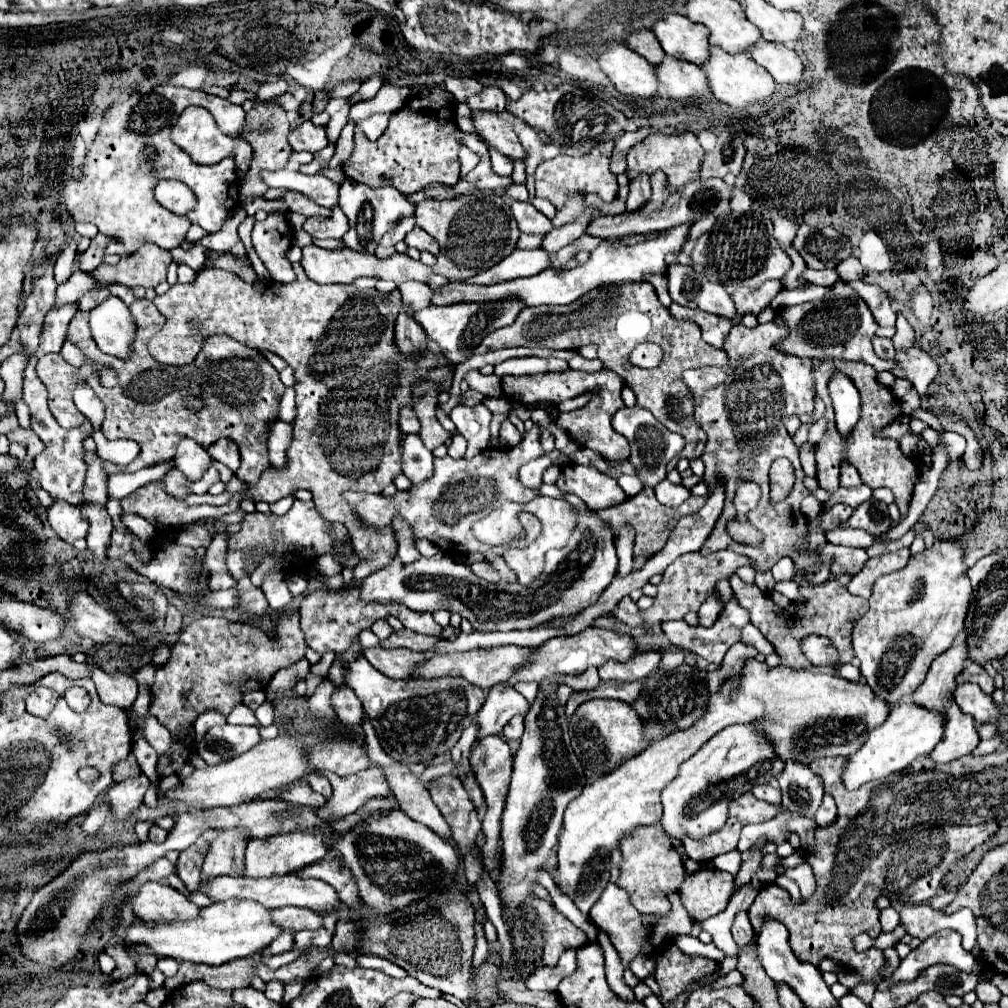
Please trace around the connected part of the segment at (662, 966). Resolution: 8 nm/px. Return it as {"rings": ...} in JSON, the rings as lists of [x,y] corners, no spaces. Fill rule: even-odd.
{"rings":[[[660,956],[658,968],[656,968],[656,982],[660,986],[660,998],[664,1002],[676,998],[684,992],[684,988],[706,974],[712,974],[716,970],[716,962],[702,958],[702,956]]]}

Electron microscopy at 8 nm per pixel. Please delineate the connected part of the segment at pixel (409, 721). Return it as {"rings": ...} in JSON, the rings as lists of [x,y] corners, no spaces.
{"rings":[[[364,656],[346,666],[346,686],[350,686],[362,702],[366,716],[376,728],[382,750],[402,764],[430,762],[448,754],[458,742],[462,730],[474,722],[476,712],[486,700],[484,690],[464,678],[432,678],[408,682],[390,680],[374,666],[368,666]]]}

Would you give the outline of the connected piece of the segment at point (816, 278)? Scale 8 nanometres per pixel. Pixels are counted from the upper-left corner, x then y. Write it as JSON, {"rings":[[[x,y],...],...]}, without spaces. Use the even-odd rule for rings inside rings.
{"rings":[[[808,268],[804,272],[804,280],[812,282],[812,284],[824,284],[824,286],[832,286],[834,282],[838,282],[840,278],[836,276],[834,270],[812,270]]]}

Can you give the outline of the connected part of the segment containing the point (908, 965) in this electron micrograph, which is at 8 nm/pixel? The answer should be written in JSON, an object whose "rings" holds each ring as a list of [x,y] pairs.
{"rings":[[[940,930],[920,942],[918,948],[914,948],[898,966],[898,970],[892,974],[892,978],[880,982],[880,990],[888,990],[896,982],[914,980],[924,968],[932,964],[952,964],[964,972],[980,972],[982,962],[974,958],[970,952],[966,952],[960,944],[960,934],[954,930]]]}

